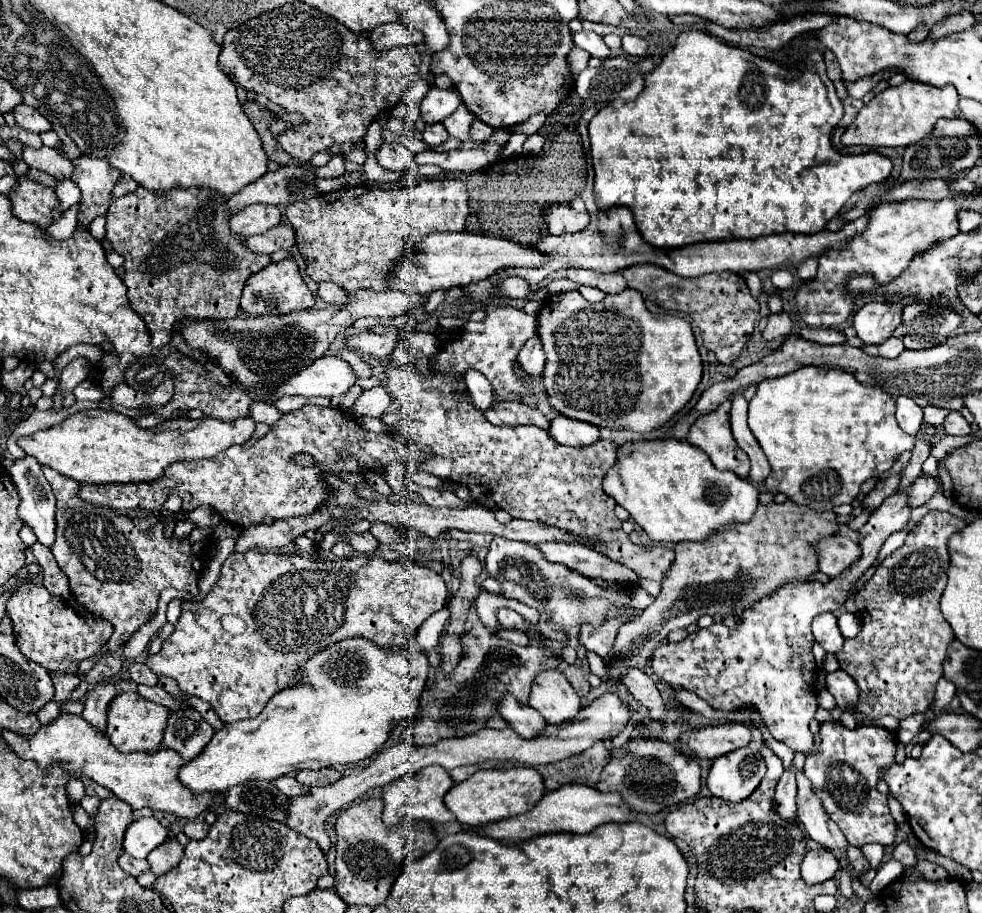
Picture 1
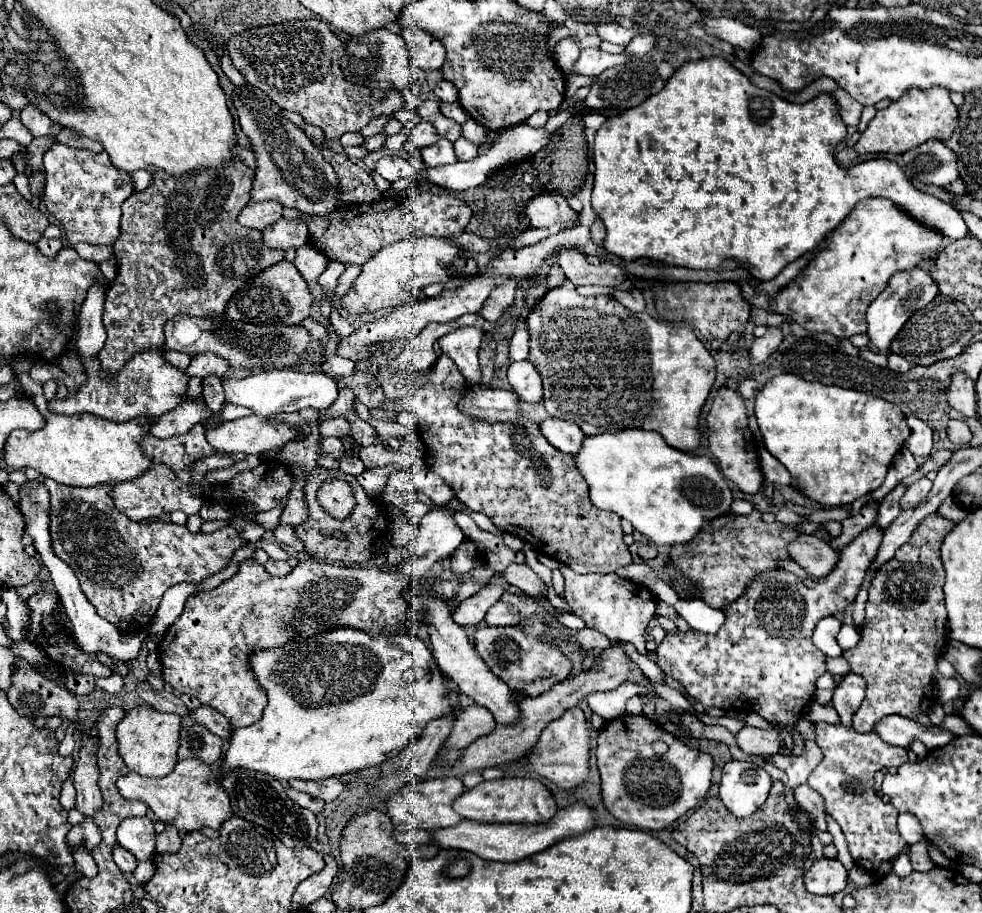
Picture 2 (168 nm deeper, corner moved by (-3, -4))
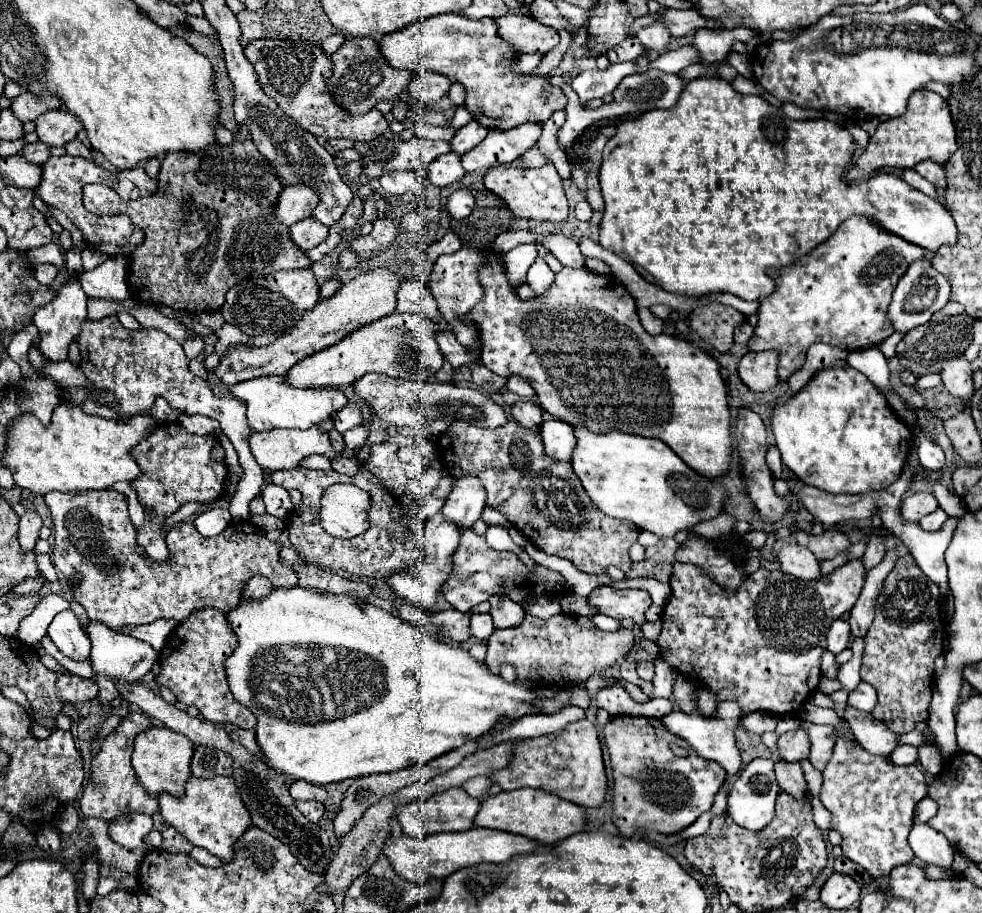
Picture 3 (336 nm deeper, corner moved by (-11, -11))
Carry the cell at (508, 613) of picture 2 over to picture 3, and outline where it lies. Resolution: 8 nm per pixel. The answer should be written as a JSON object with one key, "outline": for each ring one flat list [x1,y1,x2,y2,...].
{"outline":[[492,595,490,603,490,615,494,619,494,627,496,629,508,629,508,627,516,627,524,621,524,609,520,603,512,601,506,595]]}

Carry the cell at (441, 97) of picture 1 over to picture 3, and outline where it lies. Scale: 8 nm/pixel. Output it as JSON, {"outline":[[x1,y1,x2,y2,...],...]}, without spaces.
{"outline":[[382,135,370,143,356,143,354,149,362,155,364,173,374,179,392,169,424,171,436,157,452,151,450,143,446,141,428,141,420,137,402,141,388,135]]}

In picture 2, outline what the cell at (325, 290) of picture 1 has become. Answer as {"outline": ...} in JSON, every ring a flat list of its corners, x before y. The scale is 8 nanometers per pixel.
{"outline":[[300,246,296,250,296,260,294,266,300,270,300,274,304,276,306,282,316,282,320,272,326,268,326,260,324,254,320,254,320,250,316,250,316,246]]}

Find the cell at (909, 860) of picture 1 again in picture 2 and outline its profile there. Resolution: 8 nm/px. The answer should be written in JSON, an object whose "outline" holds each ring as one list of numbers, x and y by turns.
{"outline":[[918,842,918,844,914,844,914,848,912,848,912,866,914,866,914,870,918,870,918,872,928,872,928,870,934,868,934,864,932,864,932,860,928,858,924,846,926,846,924,842]]}

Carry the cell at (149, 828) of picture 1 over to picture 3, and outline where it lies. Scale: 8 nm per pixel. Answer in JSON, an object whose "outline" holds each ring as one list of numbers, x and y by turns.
{"outline":[[128,815,118,819,118,823,110,825,112,839,126,847,126,849,142,849,150,851,152,845,146,843,148,833,152,831,152,817,150,815]]}

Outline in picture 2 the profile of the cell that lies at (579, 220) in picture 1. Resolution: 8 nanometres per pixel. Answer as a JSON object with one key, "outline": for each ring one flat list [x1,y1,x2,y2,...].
{"outline":[[544,192,530,198,524,212,532,228,548,228,552,224,578,224,578,214,568,206,566,198,556,192]]}

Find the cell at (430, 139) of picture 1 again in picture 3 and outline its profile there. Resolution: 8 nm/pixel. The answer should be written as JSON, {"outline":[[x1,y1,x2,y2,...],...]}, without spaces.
{"outline":[[446,153,446,155,440,155,436,161,432,161,430,165,430,181,436,185,436,187,448,187,452,183,458,183,462,181,464,177,464,167,462,167,462,161,460,161,460,155,456,153]]}

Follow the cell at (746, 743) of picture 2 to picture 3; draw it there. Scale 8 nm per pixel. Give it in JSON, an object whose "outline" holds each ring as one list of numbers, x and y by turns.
{"outline":[[798,727,794,731,780,735,778,753,780,753,780,759,784,759,788,763,806,759,808,757,808,735,804,735,804,729]]}

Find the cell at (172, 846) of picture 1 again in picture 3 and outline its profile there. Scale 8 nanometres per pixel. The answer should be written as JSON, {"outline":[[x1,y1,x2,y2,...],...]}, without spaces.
{"outline":[[166,827,162,831,162,837,164,837,164,841,162,841,160,849,170,851,170,853,190,853,190,849,194,847,188,839,184,839,176,829,170,829,170,827]]}

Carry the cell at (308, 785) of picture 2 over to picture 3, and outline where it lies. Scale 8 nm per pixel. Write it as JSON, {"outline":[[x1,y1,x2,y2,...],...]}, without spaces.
{"outline":[[294,781,290,785,290,795,300,801,320,801,324,803,328,799,328,791,318,785,310,785,306,781]]}

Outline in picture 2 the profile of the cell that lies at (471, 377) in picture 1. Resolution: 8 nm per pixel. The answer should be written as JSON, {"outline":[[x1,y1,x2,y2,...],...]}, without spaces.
{"outline":[[460,326,456,332,448,332,438,340,444,354,448,354,462,376,470,384,480,382,480,366,478,366,478,348,482,342,484,330,478,326]]}

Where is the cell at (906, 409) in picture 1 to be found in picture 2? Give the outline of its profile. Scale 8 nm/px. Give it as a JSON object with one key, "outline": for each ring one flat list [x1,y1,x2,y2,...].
{"outline":[[910,416,908,420,908,426,910,426,910,438,906,440,906,448,914,454,914,456,922,456,922,458,926,458,926,456,930,456,934,450,932,450,932,444,934,444,934,438,932,438,932,428,924,422,924,420,920,420,920,418,916,418,916,416]]}

